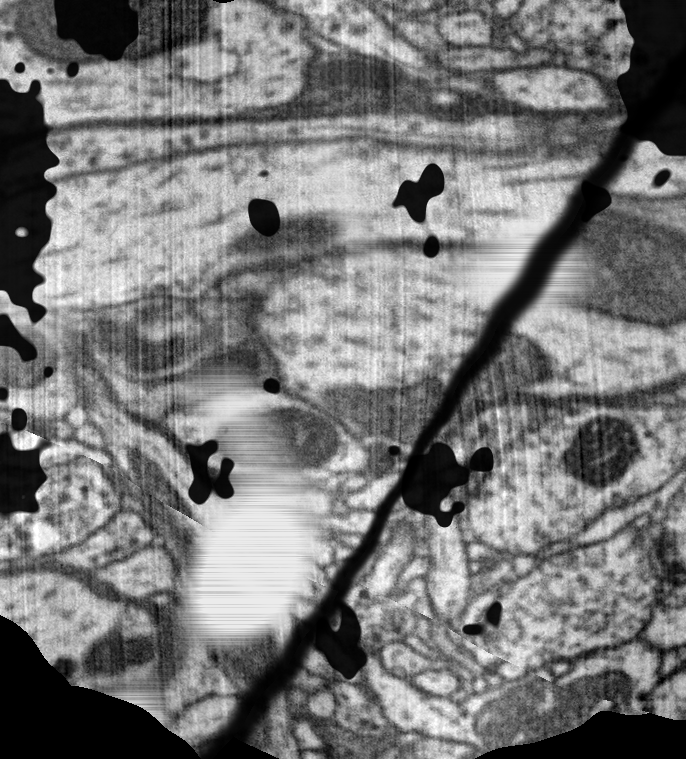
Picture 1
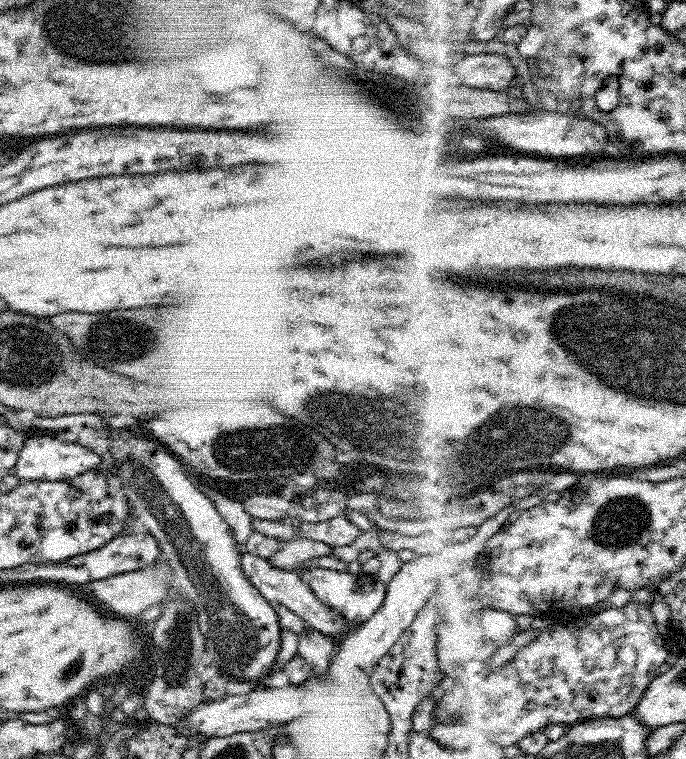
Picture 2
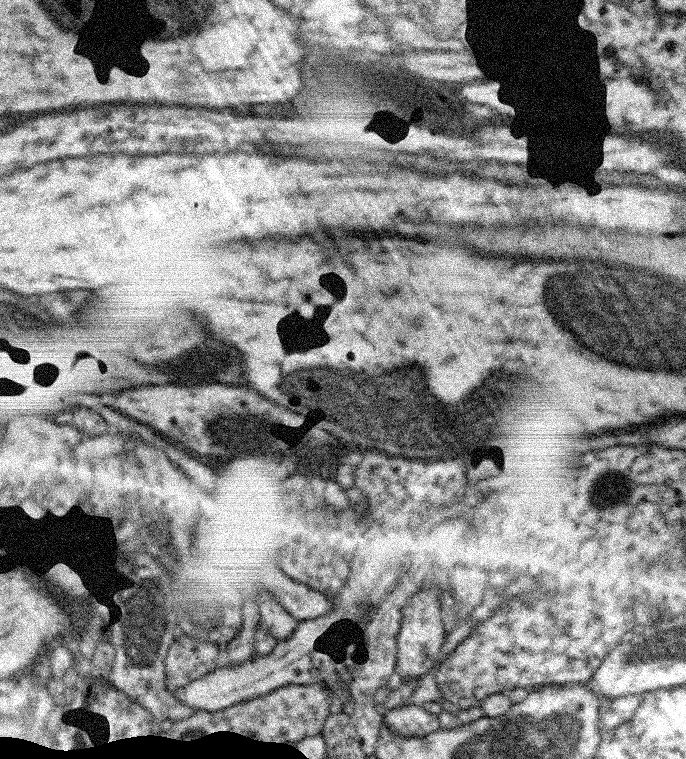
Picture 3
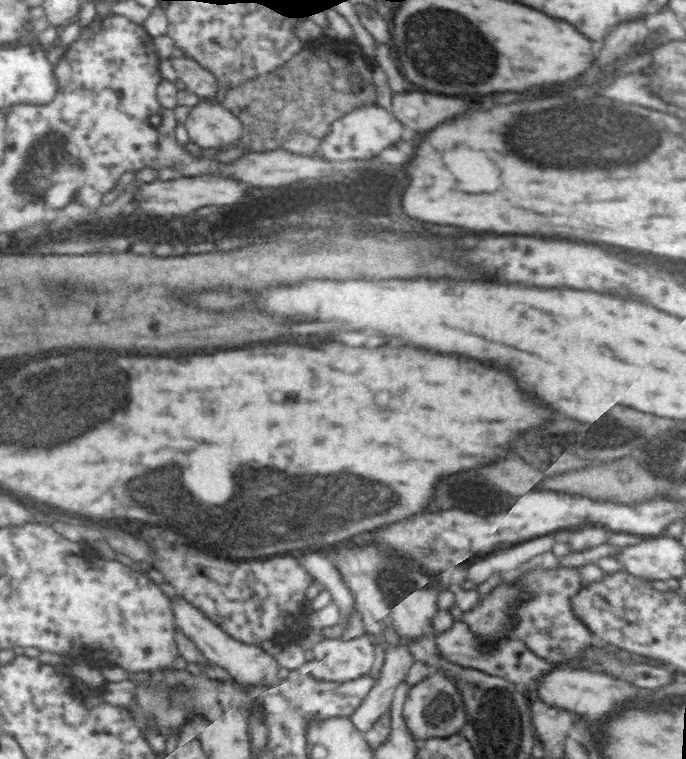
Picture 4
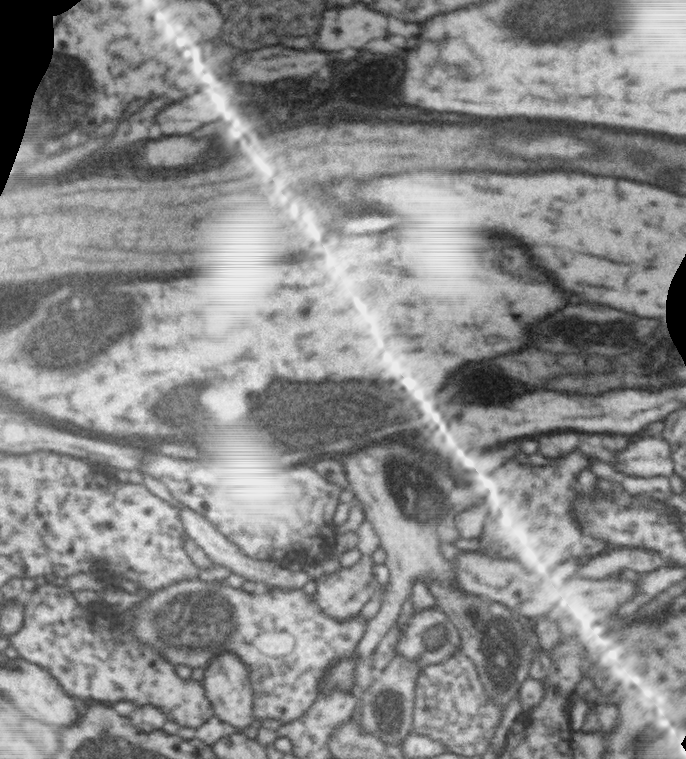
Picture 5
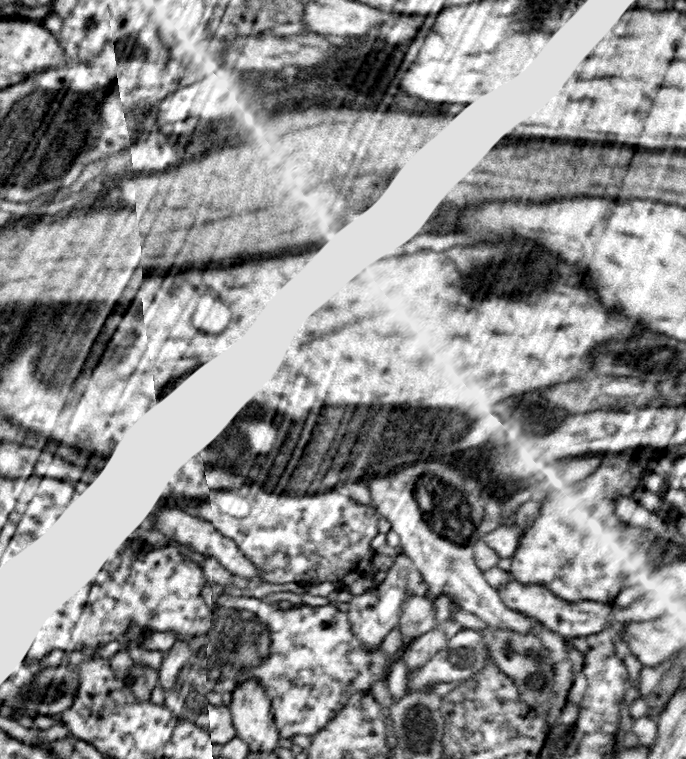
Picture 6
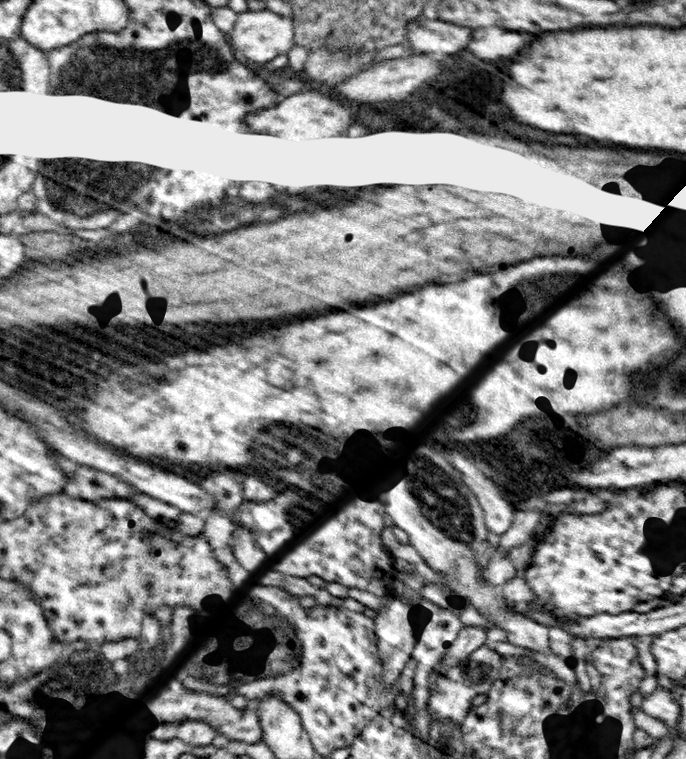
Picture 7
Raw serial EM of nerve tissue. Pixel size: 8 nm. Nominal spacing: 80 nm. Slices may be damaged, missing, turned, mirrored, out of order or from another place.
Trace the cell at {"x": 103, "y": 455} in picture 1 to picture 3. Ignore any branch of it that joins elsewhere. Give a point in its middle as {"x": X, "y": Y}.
{"x": 27, "y": 438}

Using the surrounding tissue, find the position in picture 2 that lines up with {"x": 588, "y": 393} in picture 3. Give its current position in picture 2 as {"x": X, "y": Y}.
{"x": 594, "y": 427}

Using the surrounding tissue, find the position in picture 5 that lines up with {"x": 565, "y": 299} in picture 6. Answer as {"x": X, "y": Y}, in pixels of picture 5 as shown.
{"x": 534, "y": 274}

